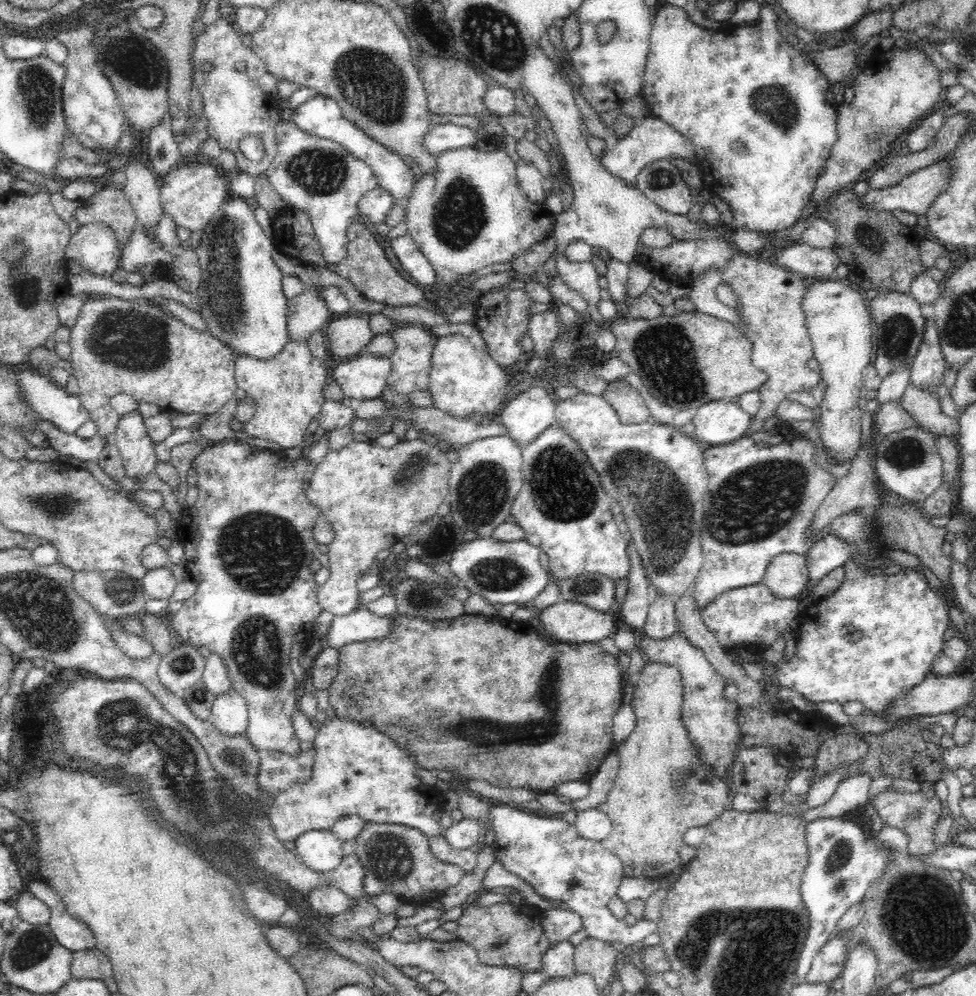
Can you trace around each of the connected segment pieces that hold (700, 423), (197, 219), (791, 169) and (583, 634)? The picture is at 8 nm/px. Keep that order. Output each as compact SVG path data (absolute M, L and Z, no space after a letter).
M714 400L693 411L694 437L710 446L734 443L748 434L752 416L730 400Z
M192 162L192 164L182 164L174 170L169 170L166 174L166 178L161 178L161 193L159 199L163 208L163 212L169 214L177 226L185 228L187 231L196 232L202 231L206 228L210 219L220 210L222 202L226 198L231 197L229 190L229 184L226 184L228 177L222 178L218 176L218 170L214 164L198 164L198 162Z
M762 3L757 23L750 26L738 26L733 32L718 32L696 25L688 18L688 11L672 5L662 6L653 16L650 34L650 46L647 63L643 74L641 97L646 101L649 114L673 126L680 134L688 137L696 149L696 160L700 169L703 187L709 193L718 195L726 201L733 212L733 223L738 229L753 231L777 231L792 226L801 215L804 207L811 200L820 170L824 169L830 158L832 145L838 138L837 114L838 105L830 89L830 83L822 71L810 59L808 52L796 48L784 39L776 25L778 14L769 4Z
M570 600L558 602L548 606L546 610L541 610L536 613L540 618L545 630L552 637L568 643L582 643L582 642L600 642L606 636L610 637L612 631L622 630L614 629L616 627L615 618L608 612L603 613L594 610L592 607L586 606L584 603L572 602Z

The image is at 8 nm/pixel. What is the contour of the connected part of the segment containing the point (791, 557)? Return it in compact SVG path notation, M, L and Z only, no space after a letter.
M793 552L775 556L765 573L761 583L780 598L802 598L810 576L806 555Z

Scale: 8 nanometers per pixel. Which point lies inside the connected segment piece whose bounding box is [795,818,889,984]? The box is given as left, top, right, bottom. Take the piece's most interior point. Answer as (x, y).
(843, 861)

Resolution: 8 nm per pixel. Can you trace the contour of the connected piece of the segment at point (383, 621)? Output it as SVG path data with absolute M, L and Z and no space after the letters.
M359 606L346 616L332 619L325 642L329 647L341 649L347 644L387 637L393 627L393 618L376 616L366 607Z

